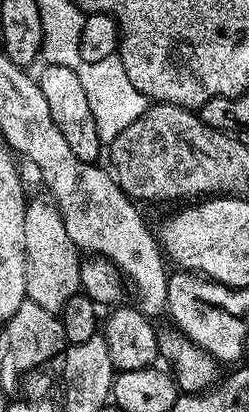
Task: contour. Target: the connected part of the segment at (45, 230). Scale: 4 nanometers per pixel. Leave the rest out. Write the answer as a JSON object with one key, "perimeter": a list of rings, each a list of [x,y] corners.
{"perimeter":[[[49,195],[31,196],[24,211],[24,279],[26,280],[26,295],[32,303],[40,303],[44,311],[61,314],[64,303],[72,299],[72,295],[80,292],[82,280],[83,258],[80,250],[72,239],[68,239],[68,230],[64,228],[62,212],[54,198]]]}

